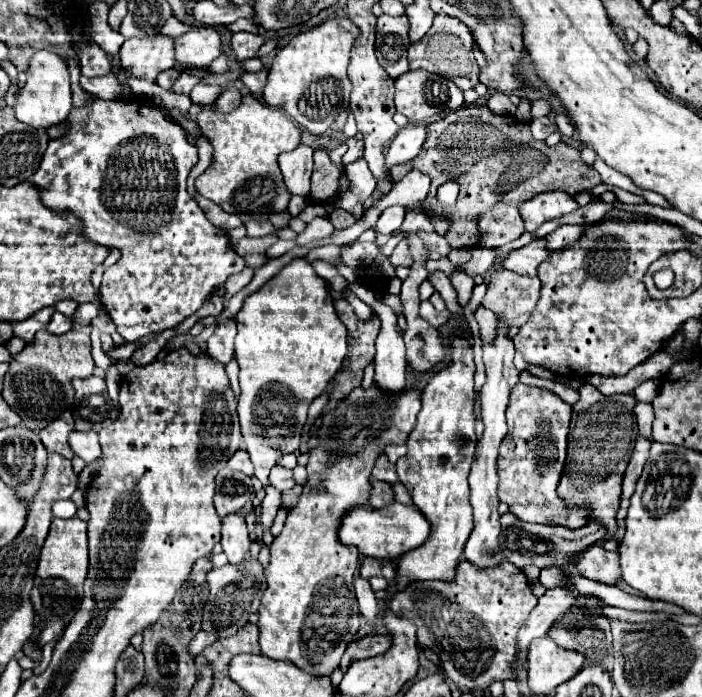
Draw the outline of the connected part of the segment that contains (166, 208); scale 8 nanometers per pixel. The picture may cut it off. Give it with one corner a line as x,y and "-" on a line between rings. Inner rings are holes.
93,97
87,105
73,107
69,117
67,117
67,121
63,121
63,123
67,125
67,133
63,137
59,137
59,139
51,139
49,141
49,147
47,147
47,151
43,155
43,161
41,161
39,169
37,169
37,173
31,177
31,183
43,187
41,189
41,199
53,211
59,211
59,209
71,209
71,211
75,211
75,215
79,215
79,219
83,221
83,235
89,241
99,243
99,245
107,245
107,247
115,247
115,249
121,251
121,259
115,265
105,269
99,293
101,293
101,303
103,303
105,311
109,313
109,317
117,325
117,333
127,343
133,343
133,341
141,339
143,335
159,333
163,329
171,329
171,327
179,325
183,319
187,319
193,313
197,313
201,309
201,305
209,299
213,289
219,287
221,283
225,283
225,279
231,273
239,273
239,271
245,269
245,261
231,247
227,233
223,229
217,229
215,225
211,225
207,221
203,209
197,205
197,201
193,197
189,197
189,193
185,189
185,181
187,181
191,169
195,167
195,163
199,161
199,157
197,157
197,145
189,143
183,127
173,123
159,107
155,107
155,111
149,111
149,115
143,115
141,113
141,103
135,101
135,99
103,101
103,99

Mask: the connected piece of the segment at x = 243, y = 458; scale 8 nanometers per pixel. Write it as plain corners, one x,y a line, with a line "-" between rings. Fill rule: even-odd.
239,449
239,451
235,451
235,453
233,453
233,457
229,459
227,467
229,467
229,469
237,469
237,471
241,471
241,473
247,473
247,475
253,475
251,459
249,459
247,451
243,451
243,449

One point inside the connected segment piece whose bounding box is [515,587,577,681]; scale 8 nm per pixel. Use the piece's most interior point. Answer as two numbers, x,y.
555,602

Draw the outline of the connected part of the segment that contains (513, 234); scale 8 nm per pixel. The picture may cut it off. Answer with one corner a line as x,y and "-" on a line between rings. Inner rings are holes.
495,205
479,215
479,229
483,233
481,247
503,247
517,239
523,229
521,213
515,207

